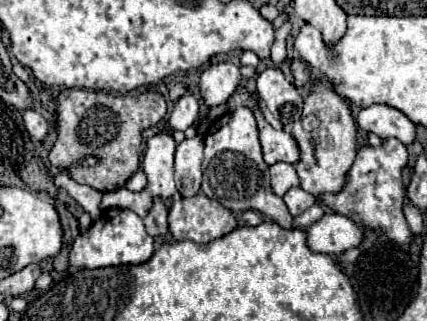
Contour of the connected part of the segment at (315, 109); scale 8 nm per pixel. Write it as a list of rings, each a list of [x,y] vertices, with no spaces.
[[[317,82],[311,86],[311,92],[305,96],[303,116],[315,116],[319,122],[315,128],[305,130],[303,122],[299,120],[293,124],[291,130],[301,150],[301,160],[295,166],[301,180],[301,188],[313,194],[315,198],[323,194],[337,194],[337,190],[345,188],[345,182],[349,178],[349,166],[357,156],[357,148],[355,148],[357,128],[351,108],[339,94],[331,90],[329,82]]]

